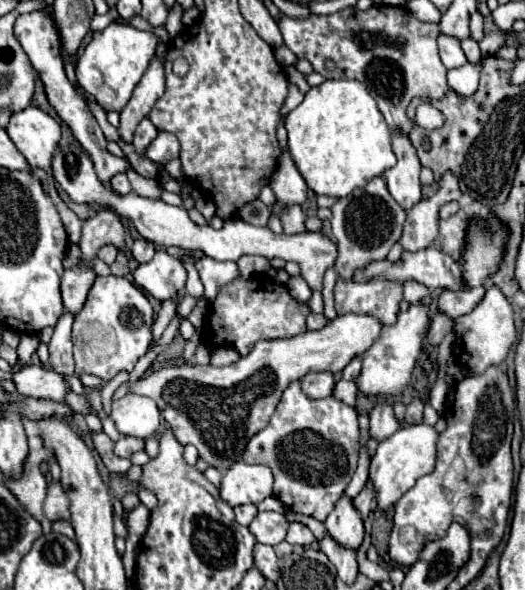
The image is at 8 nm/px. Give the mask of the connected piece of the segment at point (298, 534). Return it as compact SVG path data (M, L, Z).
M292 523L290 529L288 529L288 535L286 535L286 541L292 543L292 545L302 545L302 547L308 547L316 541L316 537L310 533L310 529L302 523Z

